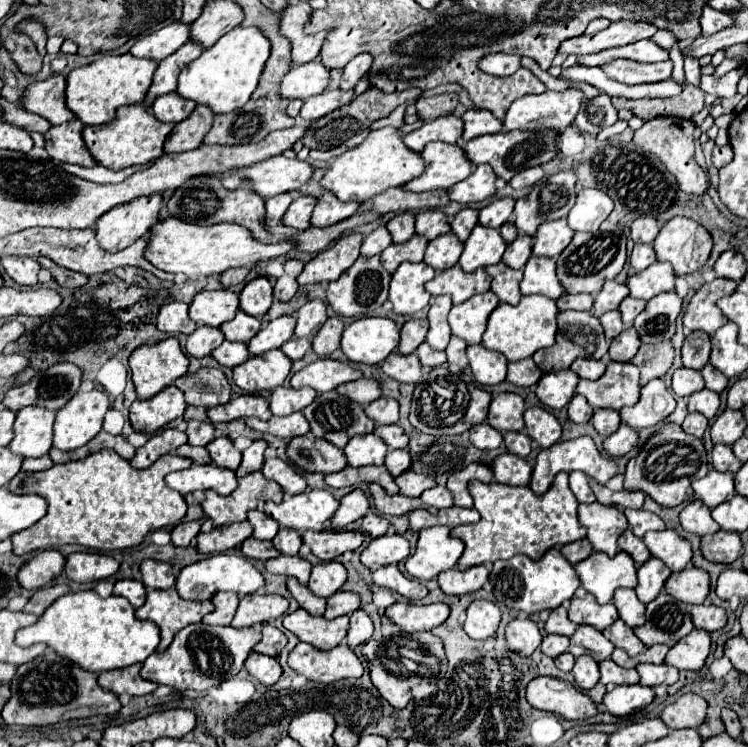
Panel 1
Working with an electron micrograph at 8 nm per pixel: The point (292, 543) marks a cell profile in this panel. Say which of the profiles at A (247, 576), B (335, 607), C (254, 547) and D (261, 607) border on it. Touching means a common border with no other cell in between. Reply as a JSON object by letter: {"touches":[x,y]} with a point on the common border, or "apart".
{"A":"apart","B":"apart","C":{"touches":[275,547]},"D":"apart"}

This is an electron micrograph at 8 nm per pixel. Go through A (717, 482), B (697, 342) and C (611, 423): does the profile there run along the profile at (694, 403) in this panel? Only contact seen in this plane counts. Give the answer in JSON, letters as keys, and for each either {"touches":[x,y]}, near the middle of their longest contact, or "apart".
{"A":"apart","B":"apart","C":"apart"}

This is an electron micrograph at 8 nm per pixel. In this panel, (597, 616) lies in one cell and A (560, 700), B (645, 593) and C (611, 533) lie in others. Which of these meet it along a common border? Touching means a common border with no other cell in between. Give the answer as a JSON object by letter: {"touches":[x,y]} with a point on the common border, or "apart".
{"A":"apart","B":"apart","C":"apart"}

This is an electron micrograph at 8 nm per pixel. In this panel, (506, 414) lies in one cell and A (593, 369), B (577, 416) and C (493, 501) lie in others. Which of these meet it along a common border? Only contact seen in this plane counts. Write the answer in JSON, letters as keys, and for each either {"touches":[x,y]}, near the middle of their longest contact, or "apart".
{"A":"apart","B":"apart","C":"apart"}

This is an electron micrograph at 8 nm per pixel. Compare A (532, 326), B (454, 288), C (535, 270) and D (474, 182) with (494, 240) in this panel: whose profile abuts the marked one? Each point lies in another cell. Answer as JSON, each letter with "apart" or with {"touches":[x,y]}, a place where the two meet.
{"A":"apart","B":{"touches":[469,272]},"C":"apart","D":"apart"}

